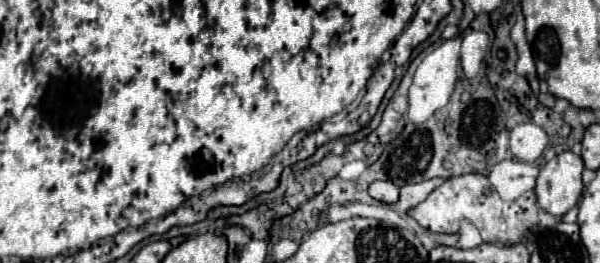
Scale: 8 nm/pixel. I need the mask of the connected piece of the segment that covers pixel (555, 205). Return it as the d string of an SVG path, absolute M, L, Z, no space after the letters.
M564 150L548 160L536 178L534 192L538 206L554 216L564 216L580 200L582 170L582 158L570 150Z

